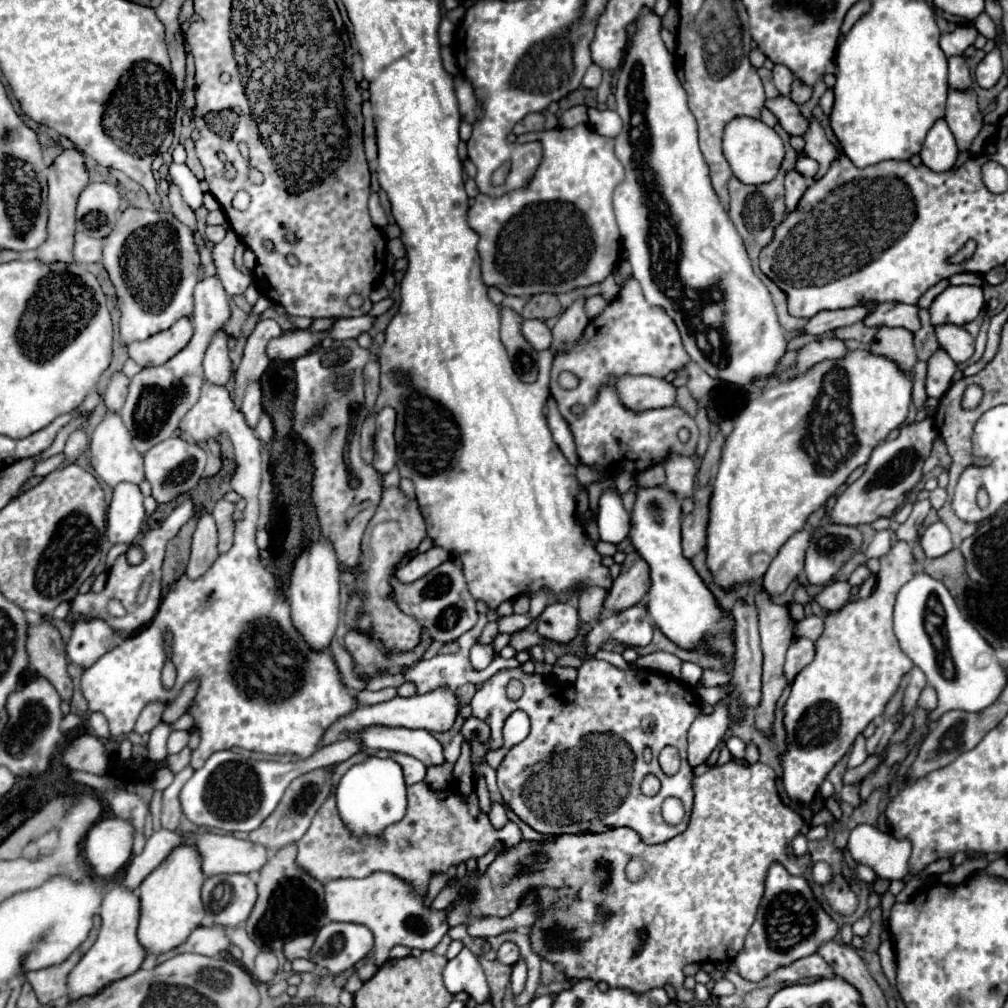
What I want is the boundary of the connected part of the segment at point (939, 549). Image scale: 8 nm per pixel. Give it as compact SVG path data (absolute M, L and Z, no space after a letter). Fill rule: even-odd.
M938 520L934 524L930 524L922 536L922 548L926 552L928 558L938 558L938 556L944 556L946 552L952 550L952 538L950 538L950 530L948 526Z

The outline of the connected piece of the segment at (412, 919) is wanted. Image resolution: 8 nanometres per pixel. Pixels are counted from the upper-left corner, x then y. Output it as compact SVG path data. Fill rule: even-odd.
M374 872L366 878L340 878L326 882L326 918L332 922L356 922L368 926L378 944L376 966L388 960L392 946L402 944L418 950L432 950L450 930L448 912L424 904L424 896L412 892L412 886L390 872Z

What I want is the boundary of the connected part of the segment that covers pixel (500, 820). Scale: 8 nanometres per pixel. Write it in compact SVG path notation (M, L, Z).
M496 802L492 804L492 810L490 810L488 818L490 818L490 822L492 822L492 826L494 826L496 830L500 830L500 828L502 828L502 826L508 822L504 806L502 806L502 804L496 804Z

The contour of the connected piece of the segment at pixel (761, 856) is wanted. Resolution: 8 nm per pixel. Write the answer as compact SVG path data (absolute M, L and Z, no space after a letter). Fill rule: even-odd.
M732 760L732 762L724 764L724 766L716 766L716 768L710 768L708 772L704 772L700 776L694 776L694 792L696 792L696 796L694 796L694 808L692 808L688 828L682 834L674 836L672 840L666 840L666 842L656 844L656 846L644 844L632 828L612 828L612 830L602 832L602 834L562 834L562 836L558 836L558 838L554 838L550 842L522 840L520 844L516 844L516 846L508 848L506 852L498 854L496 860L486 868L484 874L478 874L474 870L472 874L466 874L460 880L460 886L462 886L460 896L468 898L468 908L470 908L468 918L488 918L488 916L504 918L504 916L510 916L518 908L520 898L524 898L530 892L536 892L538 900L540 900L540 916L530 926L532 950L540 958L548 960L550 964L562 966L568 980L596 980L596 982L606 982L610 988L626 988L626 990L632 990L632 992L648 992L652 988L664 988L668 984L668 986L672 986L676 990L678 1000L682 1000L682 1002L692 1000L694 994L682 996L682 992L684 992L684 972L682 972L682 968L686 964L692 964L692 962L718 962L720 964L720 962L728 962L728 960L738 956L740 948L744 946L744 938L746 938L746 934L748 934L748 930L750 930L750 926L754 922L756 908L758 908L758 904L762 900L764 880L766 880L766 872L768 872L770 864L780 862L794 876L804 874L804 870L812 864L810 854L788 856L788 852L786 852L786 846L790 844L790 840L802 828L802 818L790 806L782 804L782 800L778 796L778 790L776 790L776 774L774 774L774 770L770 766L766 766L762 762L756 762L752 766L742 766L742 764L736 764ZM630 858L642 858L646 862L648 872L644 874L644 880L630 882L626 878L624 868L626 868Z

